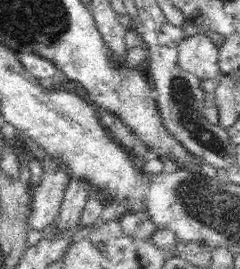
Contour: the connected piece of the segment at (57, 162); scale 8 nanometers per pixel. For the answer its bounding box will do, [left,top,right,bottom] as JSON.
[31,153,72,230]

